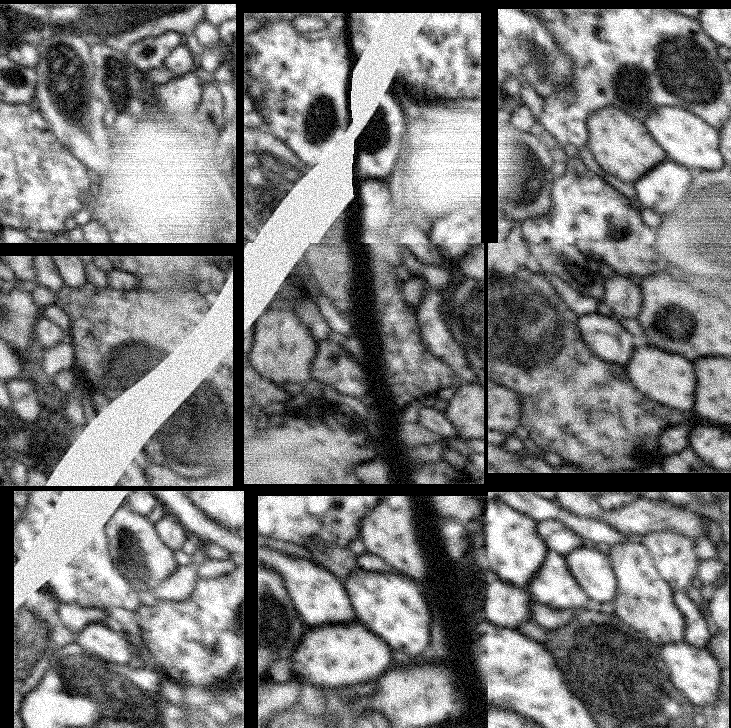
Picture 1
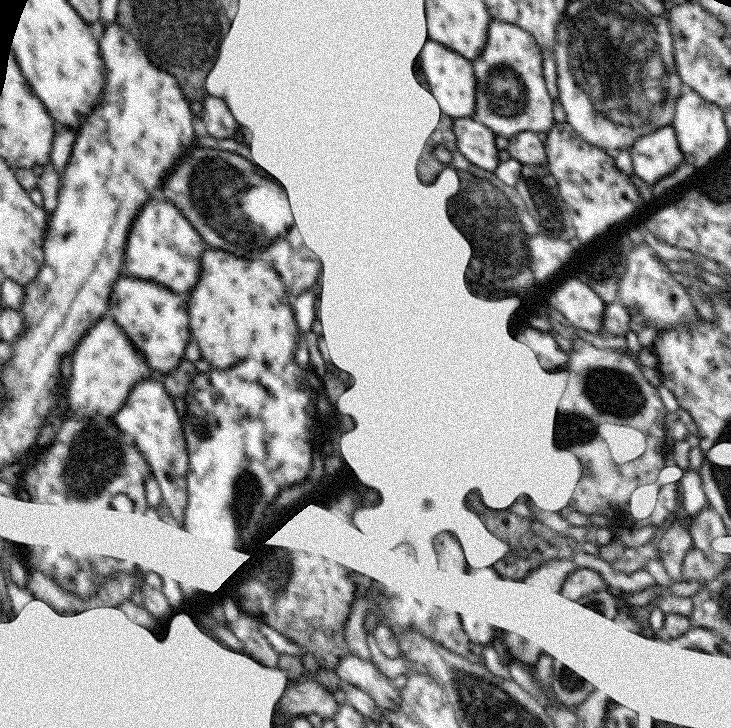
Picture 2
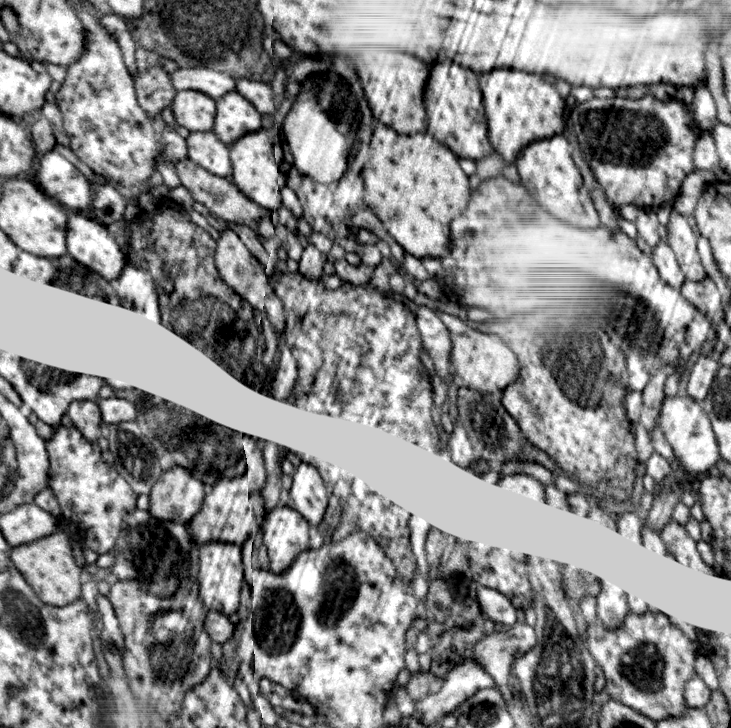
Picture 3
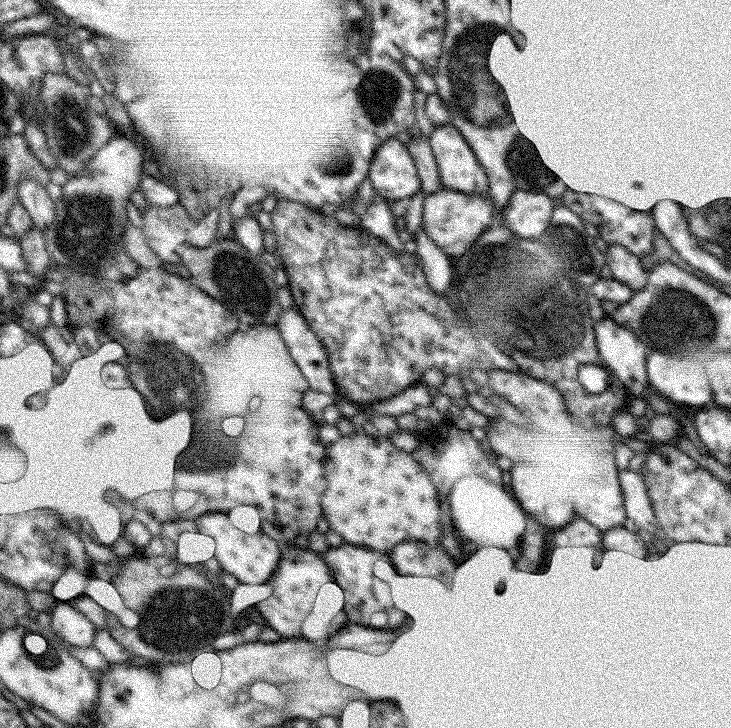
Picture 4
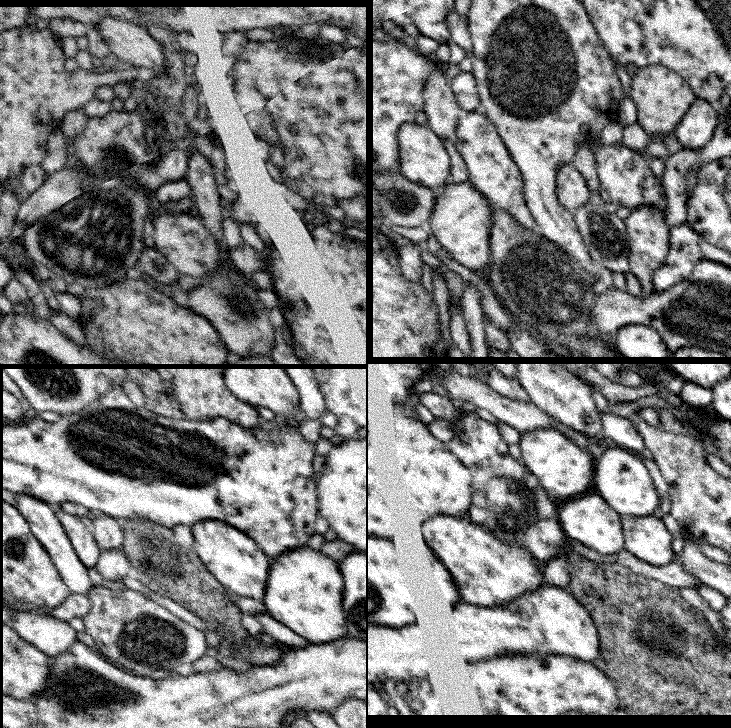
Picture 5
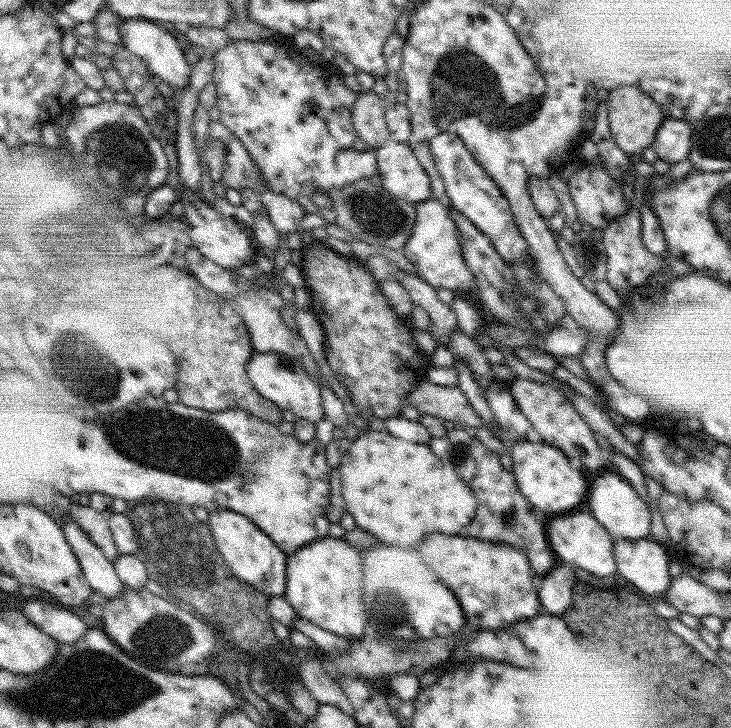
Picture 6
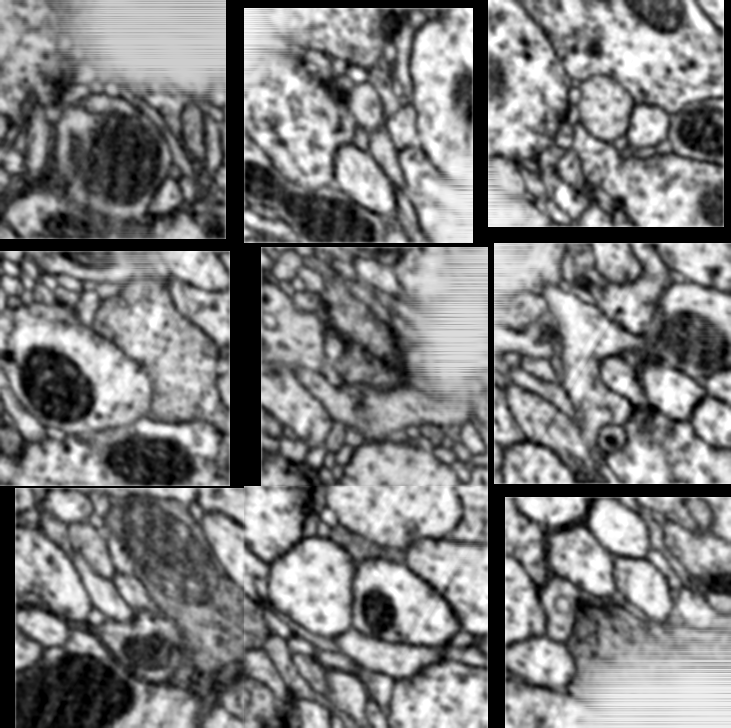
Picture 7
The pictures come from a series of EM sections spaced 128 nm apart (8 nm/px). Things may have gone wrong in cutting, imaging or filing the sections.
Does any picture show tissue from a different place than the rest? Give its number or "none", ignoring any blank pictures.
none

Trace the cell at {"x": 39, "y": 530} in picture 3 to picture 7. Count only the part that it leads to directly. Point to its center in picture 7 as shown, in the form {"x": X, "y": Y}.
{"x": 650, "y": 125}

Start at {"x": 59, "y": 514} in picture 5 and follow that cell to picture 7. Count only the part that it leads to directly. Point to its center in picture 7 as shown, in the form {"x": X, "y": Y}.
{"x": 86, "y": 539}

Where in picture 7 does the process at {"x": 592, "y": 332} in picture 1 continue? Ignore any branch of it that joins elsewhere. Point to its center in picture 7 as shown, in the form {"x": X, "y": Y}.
{"x": 615, "y": 371}

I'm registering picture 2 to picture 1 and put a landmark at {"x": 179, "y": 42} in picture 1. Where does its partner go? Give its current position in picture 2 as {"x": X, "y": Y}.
{"x": 605, "y": 586}

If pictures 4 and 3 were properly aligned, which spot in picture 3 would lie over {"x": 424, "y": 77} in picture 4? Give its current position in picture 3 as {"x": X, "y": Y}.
{"x": 229, "y": 665}

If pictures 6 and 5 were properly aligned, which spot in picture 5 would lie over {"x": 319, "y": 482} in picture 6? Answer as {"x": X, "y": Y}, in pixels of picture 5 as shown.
{"x": 302, "y": 488}

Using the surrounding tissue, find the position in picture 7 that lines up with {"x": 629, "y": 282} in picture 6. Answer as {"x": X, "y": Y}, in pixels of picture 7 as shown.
{"x": 615, "y": 286}

